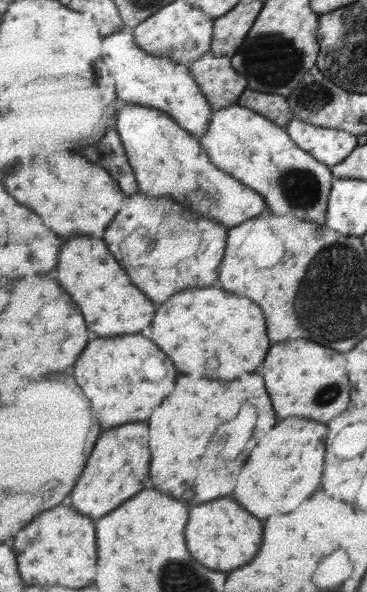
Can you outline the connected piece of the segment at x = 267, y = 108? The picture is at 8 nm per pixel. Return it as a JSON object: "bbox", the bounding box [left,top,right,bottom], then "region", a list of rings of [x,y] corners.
{"bbox":[236,87,296,128],"region":[[[248,87],[236,103],[263,114],[263,116],[268,117],[278,126],[285,128],[296,117],[293,110],[290,109],[288,97],[275,93],[262,93],[259,90]]]}

